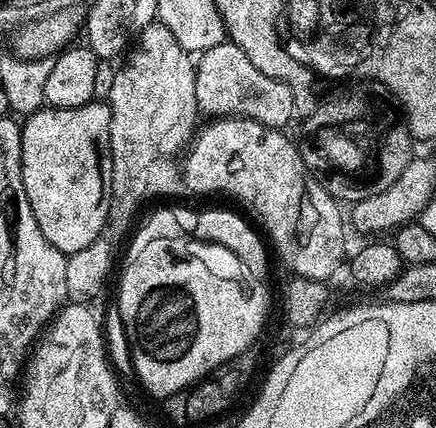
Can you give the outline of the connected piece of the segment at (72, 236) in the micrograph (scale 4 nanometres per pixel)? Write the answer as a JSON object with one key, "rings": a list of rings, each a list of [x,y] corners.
{"rings":[[[89,103],[82,107],[74,107],[73,109],[43,107],[37,109],[36,112],[25,116],[20,125],[20,146],[22,147],[22,155],[20,156],[22,159],[22,187],[26,191],[26,199],[30,199],[30,211],[34,211],[34,219],[38,219],[38,227],[42,231],[44,238],[50,243],[54,243],[54,247],[58,247],[58,251],[62,251],[66,255],[82,251],[83,248],[89,247],[89,245],[100,239],[104,232],[104,228],[107,225],[108,206],[111,199],[110,123],[111,111],[108,109],[107,104]]]}

